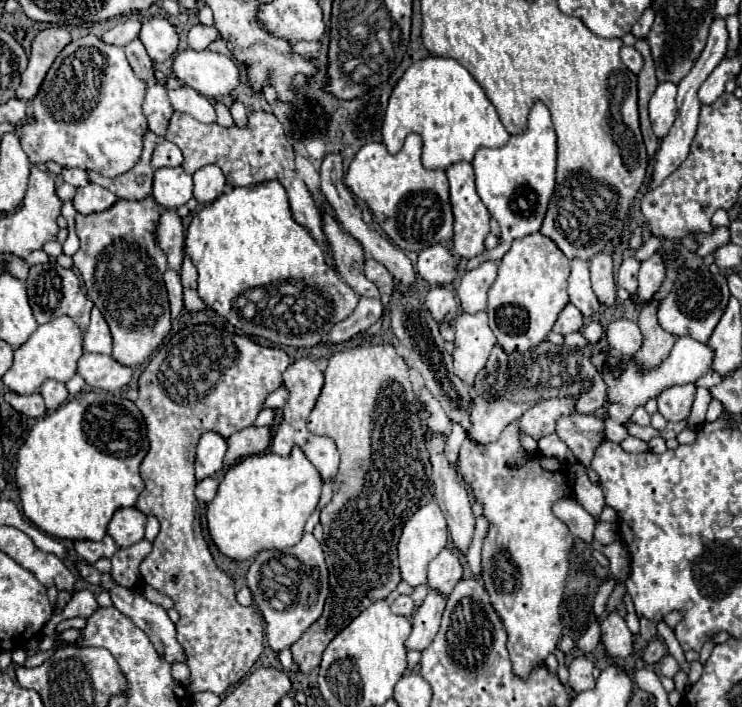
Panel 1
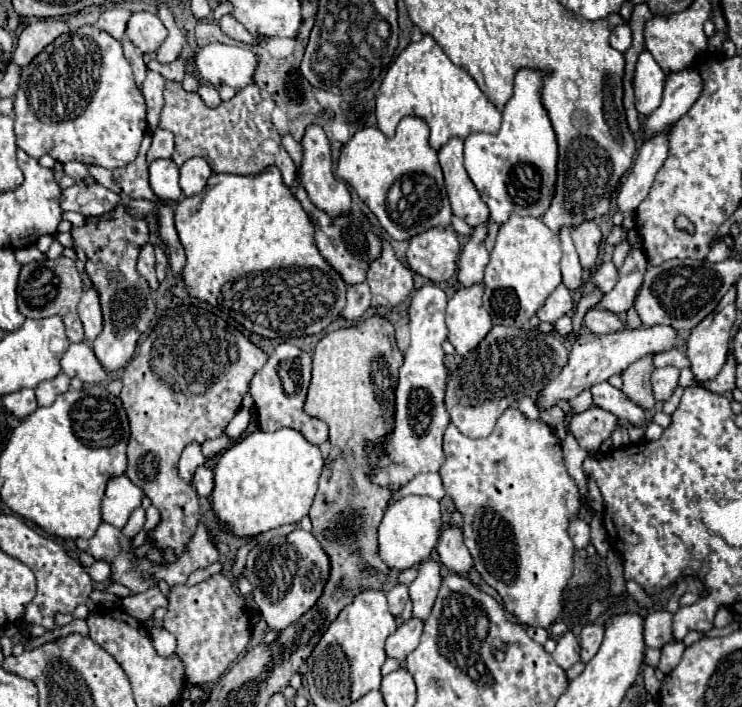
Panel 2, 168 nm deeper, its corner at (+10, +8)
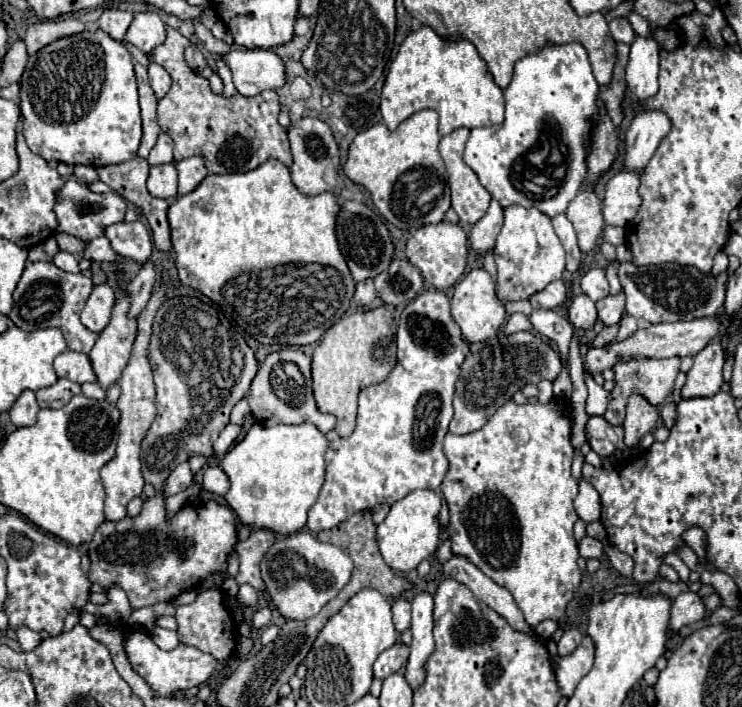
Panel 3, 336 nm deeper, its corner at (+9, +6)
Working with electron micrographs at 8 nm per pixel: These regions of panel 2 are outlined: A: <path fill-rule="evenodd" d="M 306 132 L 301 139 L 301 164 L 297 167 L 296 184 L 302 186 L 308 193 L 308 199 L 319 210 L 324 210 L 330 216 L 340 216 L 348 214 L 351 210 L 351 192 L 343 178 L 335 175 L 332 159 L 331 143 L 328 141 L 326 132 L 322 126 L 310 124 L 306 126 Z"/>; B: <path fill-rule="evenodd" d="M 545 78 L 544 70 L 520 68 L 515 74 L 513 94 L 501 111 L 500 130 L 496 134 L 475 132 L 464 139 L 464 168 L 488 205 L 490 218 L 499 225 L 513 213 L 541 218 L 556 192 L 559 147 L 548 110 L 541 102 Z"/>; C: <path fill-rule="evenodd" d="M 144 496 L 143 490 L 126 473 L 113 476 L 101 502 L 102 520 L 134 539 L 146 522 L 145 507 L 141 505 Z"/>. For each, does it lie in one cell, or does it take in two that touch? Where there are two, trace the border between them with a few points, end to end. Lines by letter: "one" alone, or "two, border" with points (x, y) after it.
A: one
B: one
C: two, border (140, 505), (129, 514), (125, 524), (120, 528)

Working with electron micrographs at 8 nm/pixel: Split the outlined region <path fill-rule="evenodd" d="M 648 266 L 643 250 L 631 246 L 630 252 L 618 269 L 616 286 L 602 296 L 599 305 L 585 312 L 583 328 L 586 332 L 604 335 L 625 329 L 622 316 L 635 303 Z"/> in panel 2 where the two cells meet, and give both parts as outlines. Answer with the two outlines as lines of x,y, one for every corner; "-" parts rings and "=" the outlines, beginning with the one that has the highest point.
630,247
630,252
618,269
618,282
607,294
602,296
599,307
619,316
624,316
635,303
636,295
648,269
646,255
640,248
=
599,305
588,309
585,314
583,328
586,332
593,332
595,335
604,335
625,329
622,316
612,314
612,312
600,308

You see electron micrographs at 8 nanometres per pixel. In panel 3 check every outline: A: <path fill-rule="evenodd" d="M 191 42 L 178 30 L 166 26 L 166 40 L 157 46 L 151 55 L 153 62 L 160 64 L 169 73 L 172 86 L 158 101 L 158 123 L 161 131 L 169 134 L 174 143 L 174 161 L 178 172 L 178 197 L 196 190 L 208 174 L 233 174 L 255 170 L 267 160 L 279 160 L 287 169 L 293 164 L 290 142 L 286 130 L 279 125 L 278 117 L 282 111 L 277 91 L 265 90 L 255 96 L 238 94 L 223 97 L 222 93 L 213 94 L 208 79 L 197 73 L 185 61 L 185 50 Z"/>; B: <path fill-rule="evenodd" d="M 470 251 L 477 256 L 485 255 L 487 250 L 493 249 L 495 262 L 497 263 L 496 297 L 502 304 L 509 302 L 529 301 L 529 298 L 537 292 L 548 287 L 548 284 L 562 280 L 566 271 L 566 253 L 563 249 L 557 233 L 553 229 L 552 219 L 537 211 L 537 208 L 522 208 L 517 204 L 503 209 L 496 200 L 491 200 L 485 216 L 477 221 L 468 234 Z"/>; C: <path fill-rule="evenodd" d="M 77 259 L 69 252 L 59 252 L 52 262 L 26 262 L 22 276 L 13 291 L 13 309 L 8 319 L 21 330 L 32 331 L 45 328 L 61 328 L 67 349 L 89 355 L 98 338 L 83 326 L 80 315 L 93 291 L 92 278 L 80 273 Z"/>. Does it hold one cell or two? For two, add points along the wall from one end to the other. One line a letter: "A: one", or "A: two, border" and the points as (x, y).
A: two, border (175, 162), (185, 157), (197, 155), (210, 172)
B: two, border (504, 209), (503, 222), (496, 235), (493, 248)
C: two, border (51, 262), (65, 271), (79, 273)

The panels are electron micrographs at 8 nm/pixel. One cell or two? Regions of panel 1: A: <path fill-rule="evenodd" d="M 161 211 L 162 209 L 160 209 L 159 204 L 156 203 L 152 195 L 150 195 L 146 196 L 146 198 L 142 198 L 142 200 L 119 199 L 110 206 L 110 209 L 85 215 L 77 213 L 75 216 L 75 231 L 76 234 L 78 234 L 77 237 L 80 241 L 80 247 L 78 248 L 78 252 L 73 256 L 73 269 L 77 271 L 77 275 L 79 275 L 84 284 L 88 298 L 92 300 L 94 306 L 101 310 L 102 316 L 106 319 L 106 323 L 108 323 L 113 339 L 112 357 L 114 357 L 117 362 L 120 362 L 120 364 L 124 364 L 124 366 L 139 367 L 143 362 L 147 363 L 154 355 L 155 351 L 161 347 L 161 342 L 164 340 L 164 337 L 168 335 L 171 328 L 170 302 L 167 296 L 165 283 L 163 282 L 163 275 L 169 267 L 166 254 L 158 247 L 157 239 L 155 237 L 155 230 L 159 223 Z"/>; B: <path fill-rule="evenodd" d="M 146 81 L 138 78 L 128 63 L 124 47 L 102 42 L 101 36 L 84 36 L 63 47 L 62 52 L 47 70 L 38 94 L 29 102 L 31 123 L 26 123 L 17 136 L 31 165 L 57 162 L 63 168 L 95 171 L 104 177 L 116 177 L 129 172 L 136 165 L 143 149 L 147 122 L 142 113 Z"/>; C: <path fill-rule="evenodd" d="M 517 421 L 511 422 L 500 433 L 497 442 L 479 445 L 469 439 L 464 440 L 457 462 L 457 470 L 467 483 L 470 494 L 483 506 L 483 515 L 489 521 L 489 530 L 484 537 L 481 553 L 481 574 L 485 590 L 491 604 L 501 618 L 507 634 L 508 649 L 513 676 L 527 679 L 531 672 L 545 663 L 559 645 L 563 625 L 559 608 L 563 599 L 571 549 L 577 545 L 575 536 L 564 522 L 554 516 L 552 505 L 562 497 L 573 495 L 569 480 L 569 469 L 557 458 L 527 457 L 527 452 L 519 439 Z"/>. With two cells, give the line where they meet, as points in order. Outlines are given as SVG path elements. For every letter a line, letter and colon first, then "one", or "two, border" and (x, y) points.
A: one
B: one
C: one

